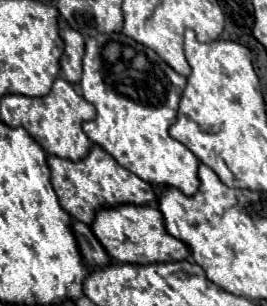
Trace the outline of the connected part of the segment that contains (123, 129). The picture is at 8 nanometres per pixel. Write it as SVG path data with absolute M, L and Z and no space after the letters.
M100 33L96 39L86 41L86 55L84 55L84 75L80 81L80 89L86 101L90 101L98 115L94 119L96 127L82 127L84 133L90 137L92 143L100 145L106 153L110 153L122 167L138 175L140 179L156 185L170 185L180 189L184 195L192 197L198 187L198 159L194 153L184 147L180 141L172 139L168 129L176 121L178 113L178 91L182 93L186 87L186 77L178 75L168 63L164 63L152 49L136 43L134 39L122 33Z

